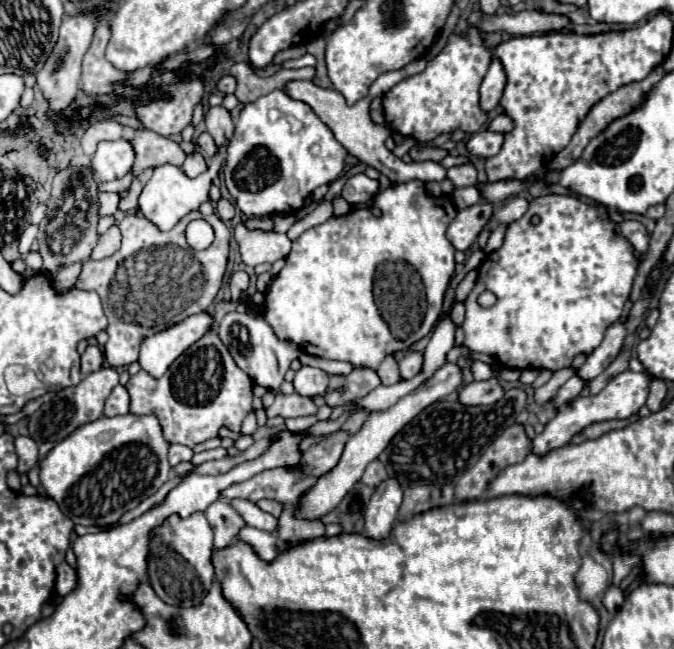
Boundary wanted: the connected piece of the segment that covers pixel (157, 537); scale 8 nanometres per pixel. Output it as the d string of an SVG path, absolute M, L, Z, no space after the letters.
M193 513L183 519L179 515L167 517L159 529L149 537L149 583L155 593L169 605L191 607L201 601L213 583L213 531L203 513Z

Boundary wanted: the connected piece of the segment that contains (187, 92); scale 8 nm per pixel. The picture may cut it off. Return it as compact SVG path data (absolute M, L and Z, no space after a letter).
M159 71L151 77L151 89L153 91L167 91L171 95L171 101L149 101L147 105L139 105L137 107L137 117L139 121L163 135L163 137L169 137L169 135L177 135L181 133L189 123L191 123L191 115L193 115L193 109L195 105L201 101L203 97L203 81L197 79L197 77L185 77L185 79L179 79L175 73L171 71Z

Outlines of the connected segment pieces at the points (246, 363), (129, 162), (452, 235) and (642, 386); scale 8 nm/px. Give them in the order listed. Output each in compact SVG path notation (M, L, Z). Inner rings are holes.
M227 313L217 329L221 341L233 355L235 363L259 385L267 389L277 389L283 383L283 375L289 369L289 363L301 355L299 347L291 341L279 341L275 337L275 331L263 317L251 315L251 313Z
M121 137L117 141L103 141L93 155L91 169L99 181L123 179L135 161L135 151L129 139Z
M479 201L471 207L459 209L457 217L451 221L447 229L447 239L453 243L455 249L467 251L475 243L481 229L491 219L491 215L493 215L493 207L487 201Z
M623 371L617 377L613 377L605 389L597 395L587 395L587 397L577 397L575 401L567 403L559 413L545 425L545 431L533 439L533 453L535 455L545 455L557 447L565 447L571 437L591 423L599 421L609 421L609 419L627 419L633 413L637 413L649 395L649 379L643 373L633 373L633 371Z

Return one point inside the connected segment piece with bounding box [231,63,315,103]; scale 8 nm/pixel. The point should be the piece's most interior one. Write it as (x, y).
(250, 86)

